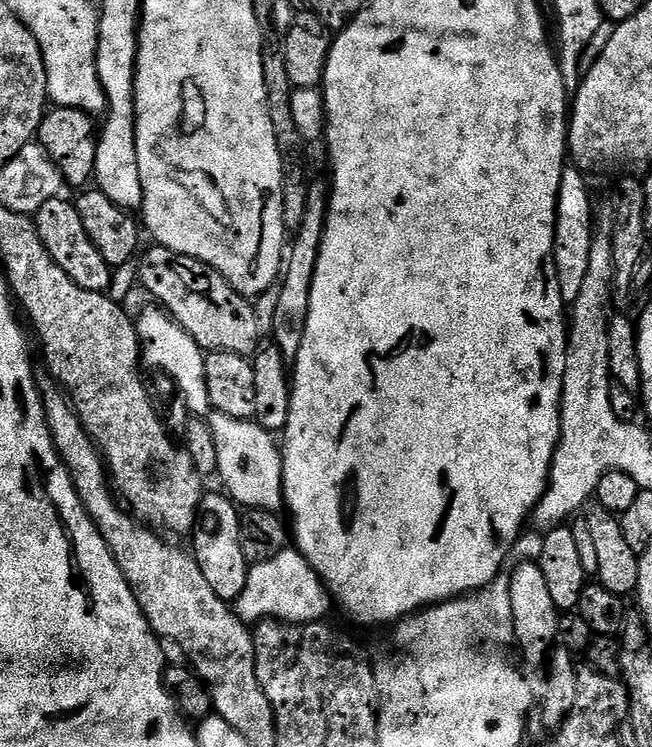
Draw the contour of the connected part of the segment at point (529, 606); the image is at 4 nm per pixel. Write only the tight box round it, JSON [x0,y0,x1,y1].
[510,562,578,730]

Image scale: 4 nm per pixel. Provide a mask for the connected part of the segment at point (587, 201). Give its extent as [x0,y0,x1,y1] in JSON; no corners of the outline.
[552,166,594,306]

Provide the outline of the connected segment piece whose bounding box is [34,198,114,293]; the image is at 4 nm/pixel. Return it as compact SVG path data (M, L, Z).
M64 199L46 202L46 206L34 213L38 238L42 238L42 246L50 250L50 258L54 258L54 262L58 262L58 266L62 266L62 270L70 274L75 284L82 286L82 290L107 293L112 284L114 269L108 265L106 258L102 258L98 246L90 242L90 234L86 234L86 226L82 226L82 218L78 218L75 203L71 199Z

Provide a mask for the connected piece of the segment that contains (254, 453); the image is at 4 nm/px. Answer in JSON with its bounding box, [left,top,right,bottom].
[138,307,285,513]

